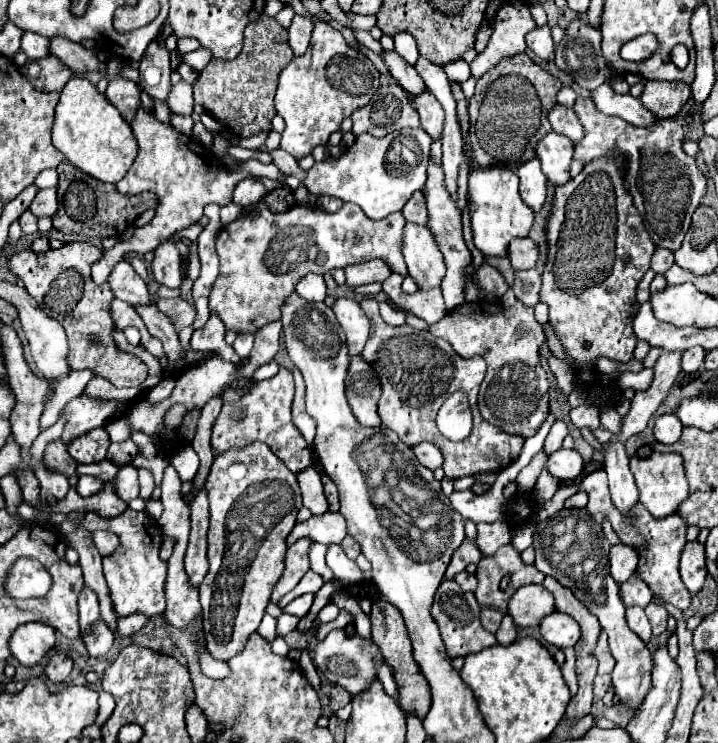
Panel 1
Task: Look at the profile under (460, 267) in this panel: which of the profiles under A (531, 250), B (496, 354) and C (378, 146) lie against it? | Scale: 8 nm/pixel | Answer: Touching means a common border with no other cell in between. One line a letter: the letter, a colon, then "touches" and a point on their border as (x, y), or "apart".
A: apart
B: touches (456, 306)
C: touches (426, 175)

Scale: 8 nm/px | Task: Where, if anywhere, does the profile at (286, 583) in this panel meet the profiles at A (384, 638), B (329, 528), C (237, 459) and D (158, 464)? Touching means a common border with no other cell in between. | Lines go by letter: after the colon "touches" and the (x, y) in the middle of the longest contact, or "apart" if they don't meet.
A: apart
B: touches (301, 537)
C: touches (280, 574)
D: apart

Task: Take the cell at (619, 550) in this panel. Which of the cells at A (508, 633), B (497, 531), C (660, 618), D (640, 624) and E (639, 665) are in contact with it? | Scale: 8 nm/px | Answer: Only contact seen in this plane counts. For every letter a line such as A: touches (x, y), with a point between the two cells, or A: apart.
A: apart
B: apart
C: apart
D: apart
E: touches (609, 567)

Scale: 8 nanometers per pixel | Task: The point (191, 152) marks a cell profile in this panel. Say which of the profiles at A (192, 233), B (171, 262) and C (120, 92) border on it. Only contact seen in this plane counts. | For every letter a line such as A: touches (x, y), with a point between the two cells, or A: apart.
A: touches (183, 228)
B: touches (161, 243)
C: touches (135, 114)

